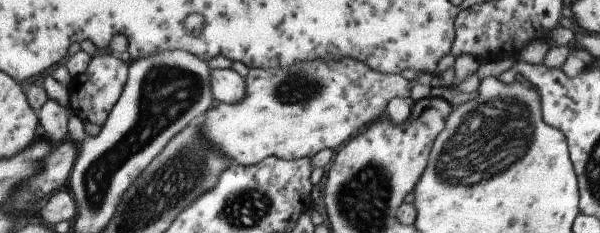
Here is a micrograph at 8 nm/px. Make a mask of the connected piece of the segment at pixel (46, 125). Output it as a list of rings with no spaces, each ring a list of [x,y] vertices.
[[[47,98],[46,102],[39,108],[37,119],[42,128],[42,135],[49,142],[62,142],[66,138],[68,114],[66,107],[60,106],[56,100]]]

